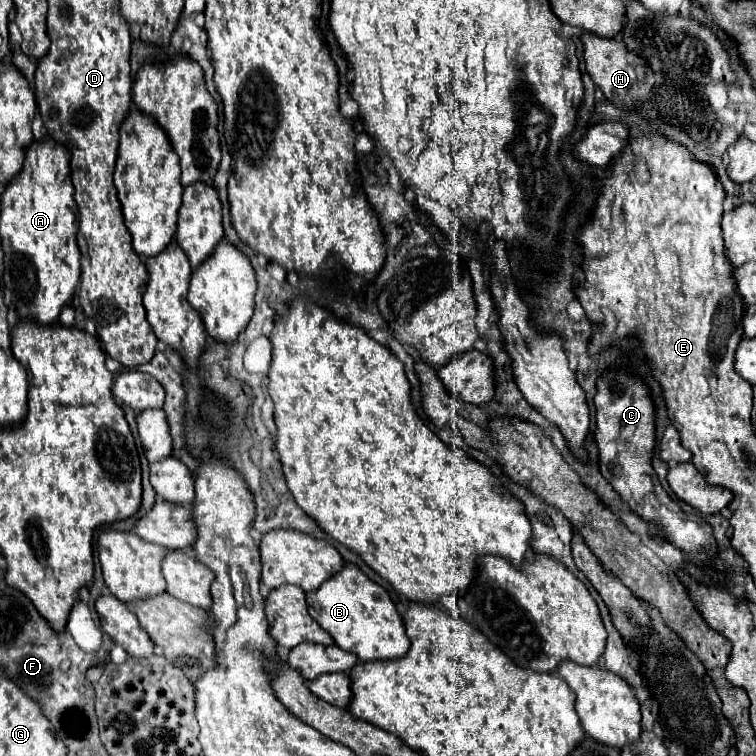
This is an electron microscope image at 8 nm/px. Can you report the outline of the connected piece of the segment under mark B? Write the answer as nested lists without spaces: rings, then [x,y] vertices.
[[[344,563],[344,567],[326,579],[316,591],[306,593],[306,601],[308,613],[334,639],[334,643],[354,653],[360,661],[398,659],[398,655],[406,655],[410,647],[404,623],[386,589],[368,579],[354,563]]]

